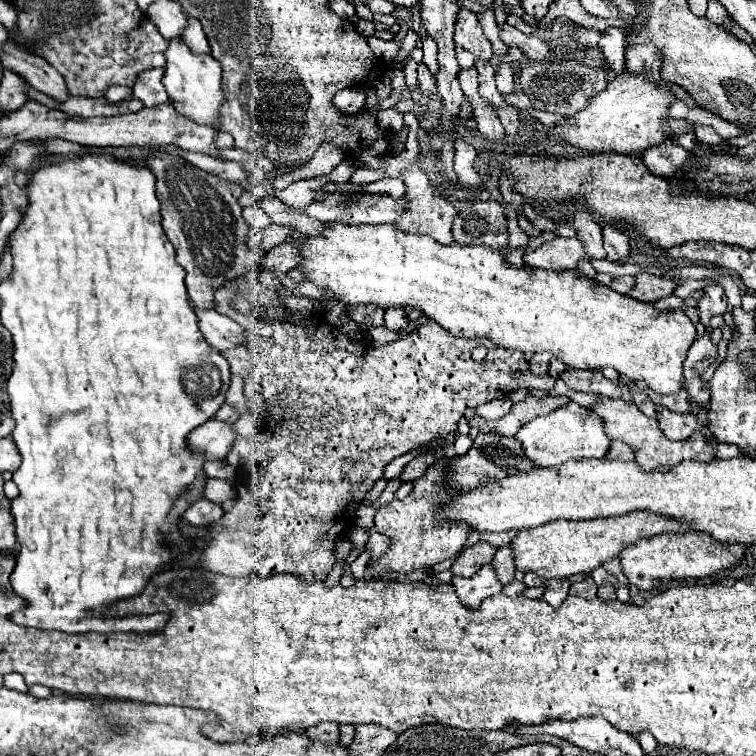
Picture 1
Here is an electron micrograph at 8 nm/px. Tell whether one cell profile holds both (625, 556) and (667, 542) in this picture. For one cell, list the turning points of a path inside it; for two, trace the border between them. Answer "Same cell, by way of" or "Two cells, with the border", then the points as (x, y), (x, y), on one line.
Same cell, by way of (646, 549)

